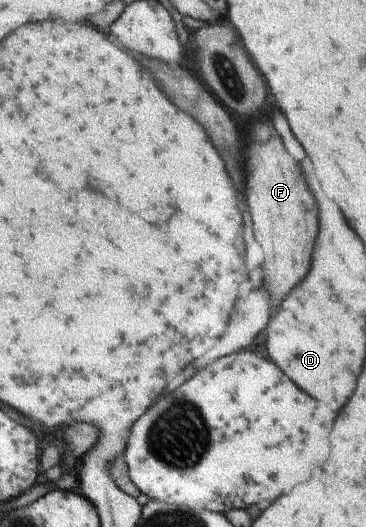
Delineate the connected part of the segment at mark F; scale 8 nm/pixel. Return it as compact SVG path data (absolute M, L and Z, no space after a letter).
M255 121L242 128L251 139L244 146L244 195L253 219L253 237L263 254L263 285L269 295L270 315L285 293L307 273L318 232L318 207L299 166L287 155L273 126Z

